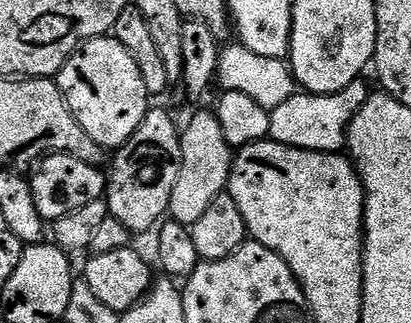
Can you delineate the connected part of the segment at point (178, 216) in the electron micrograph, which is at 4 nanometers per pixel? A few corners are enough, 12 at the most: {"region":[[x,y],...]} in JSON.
{"region":[[214,111],[180,136],[168,213],[189,227],[230,183],[232,150]]}

